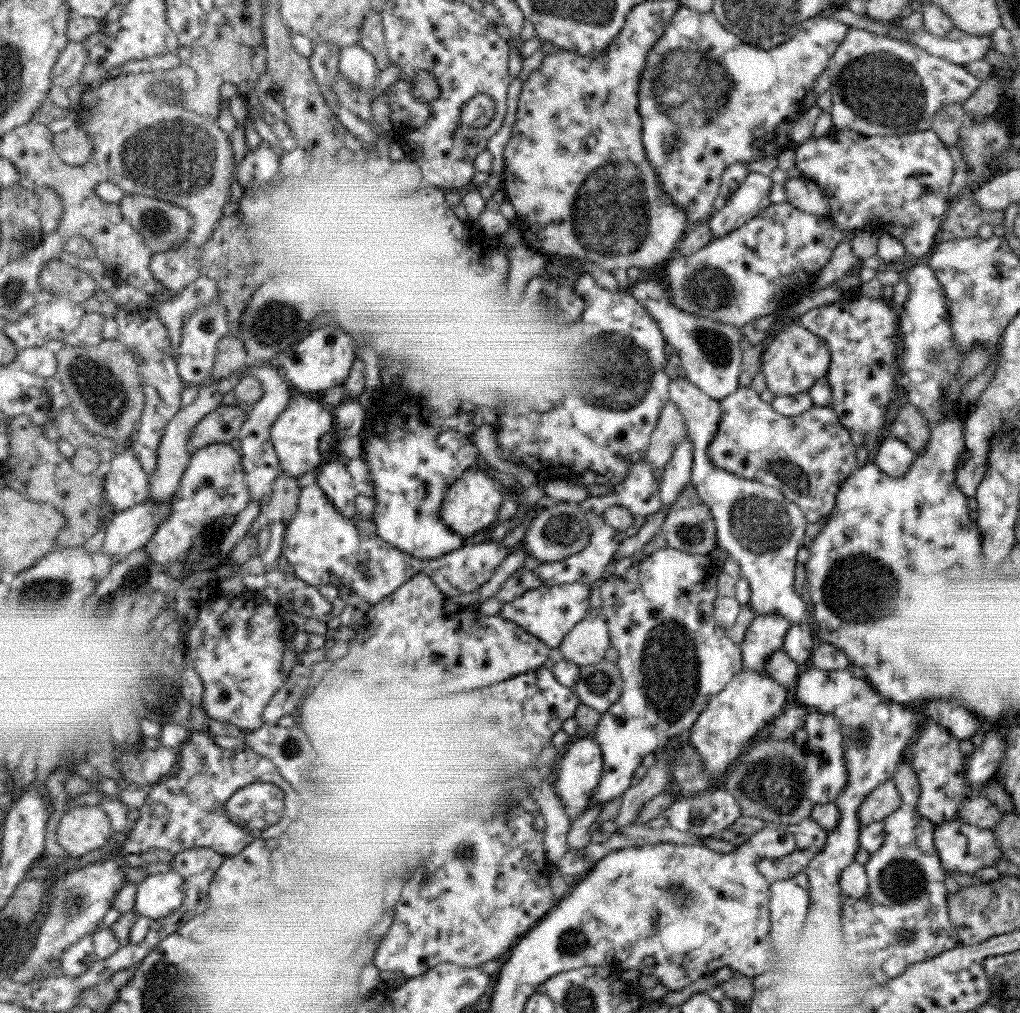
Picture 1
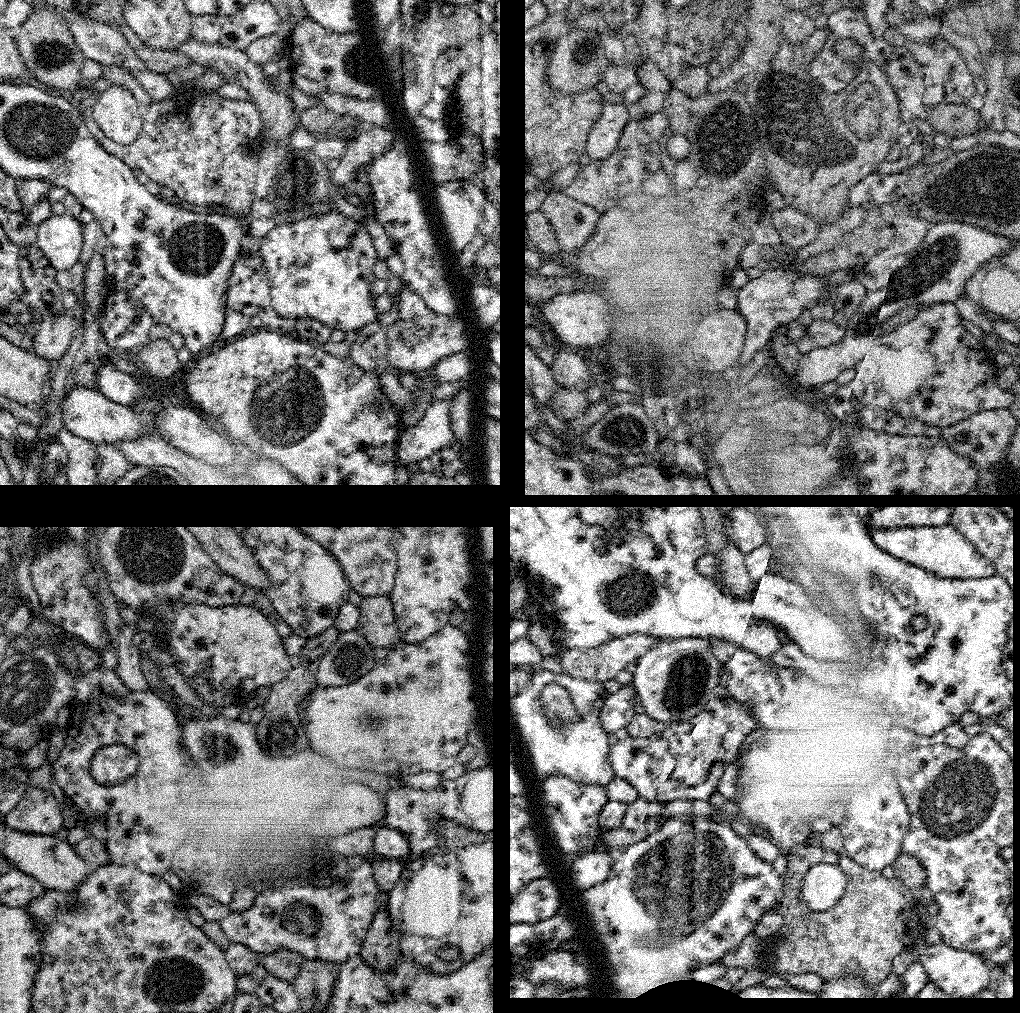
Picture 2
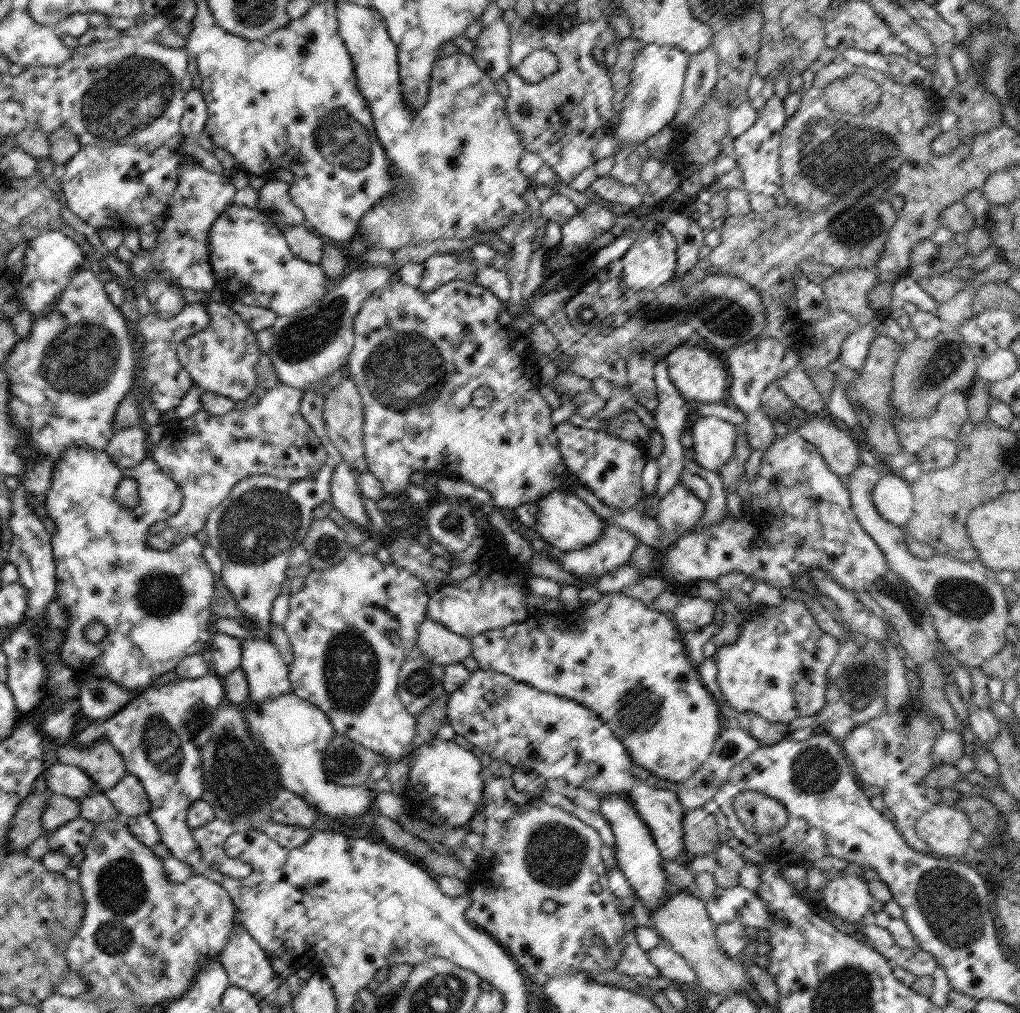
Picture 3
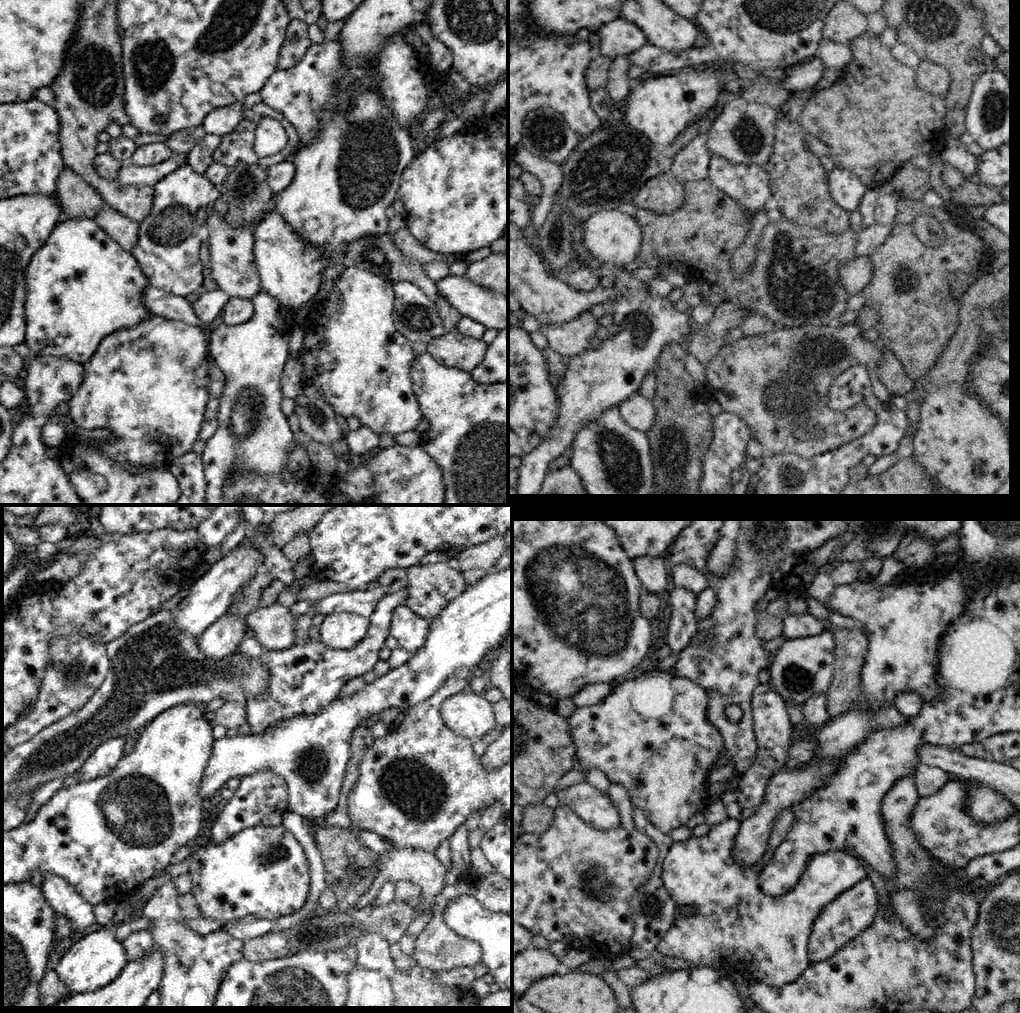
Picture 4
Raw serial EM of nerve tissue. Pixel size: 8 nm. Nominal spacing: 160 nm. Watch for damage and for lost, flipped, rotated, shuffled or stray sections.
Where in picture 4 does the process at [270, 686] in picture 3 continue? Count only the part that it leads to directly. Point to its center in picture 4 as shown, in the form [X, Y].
[289, 269]

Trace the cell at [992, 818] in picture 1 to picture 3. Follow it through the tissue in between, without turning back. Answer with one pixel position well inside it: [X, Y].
[58, 810]

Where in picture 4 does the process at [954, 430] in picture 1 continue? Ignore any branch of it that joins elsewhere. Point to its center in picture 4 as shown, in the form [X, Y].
[148, 384]

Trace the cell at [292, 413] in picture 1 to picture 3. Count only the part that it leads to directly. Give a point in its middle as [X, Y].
[713, 439]

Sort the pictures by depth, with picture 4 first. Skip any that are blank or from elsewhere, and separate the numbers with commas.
4, 2, 3, 1

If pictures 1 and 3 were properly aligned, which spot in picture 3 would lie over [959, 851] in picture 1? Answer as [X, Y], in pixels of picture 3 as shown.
[60, 851]

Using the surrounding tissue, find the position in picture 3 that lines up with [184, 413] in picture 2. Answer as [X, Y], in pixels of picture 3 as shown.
[644, 808]

